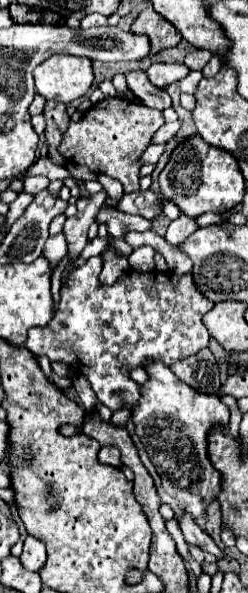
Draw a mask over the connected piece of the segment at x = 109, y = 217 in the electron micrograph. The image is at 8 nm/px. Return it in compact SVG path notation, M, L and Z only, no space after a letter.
M103 206L103 210L99 210L99 216L95 216L97 224L105 224L107 232L111 238L123 238L125 232L129 230L149 230L151 222L141 218L141 216L131 216L131 214L123 214L117 208L111 206Z

